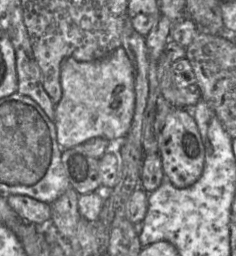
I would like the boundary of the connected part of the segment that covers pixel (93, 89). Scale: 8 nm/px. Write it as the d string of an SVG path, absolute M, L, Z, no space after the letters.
M123 46L99 60L79 62L74 58L65 59L61 64L60 83L62 97L55 106L54 124L62 150L84 144L94 137L105 138L116 145L126 137L135 112L135 90L134 67Z

